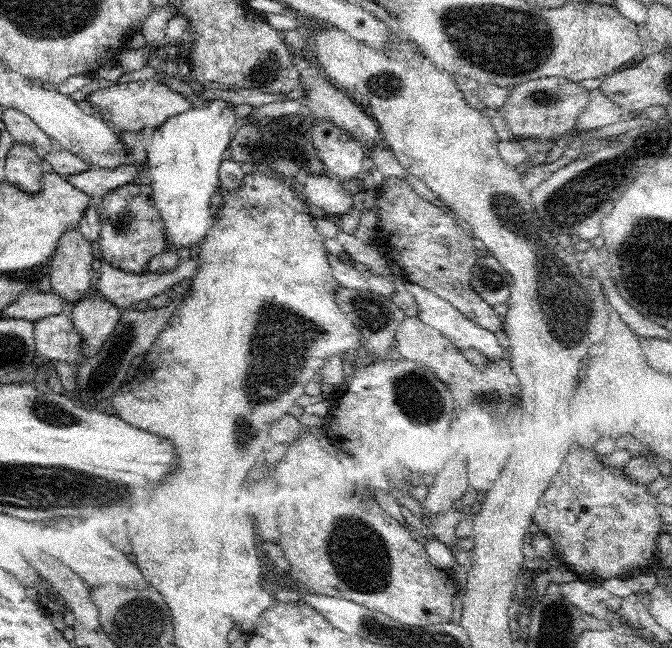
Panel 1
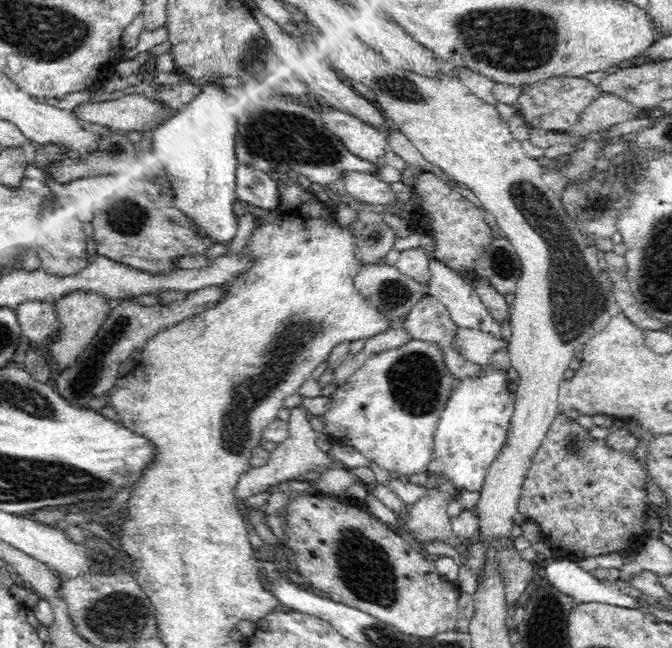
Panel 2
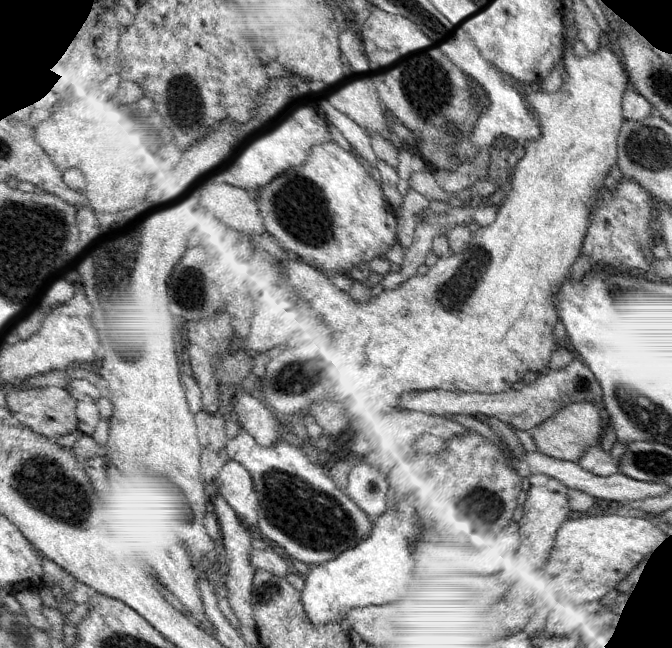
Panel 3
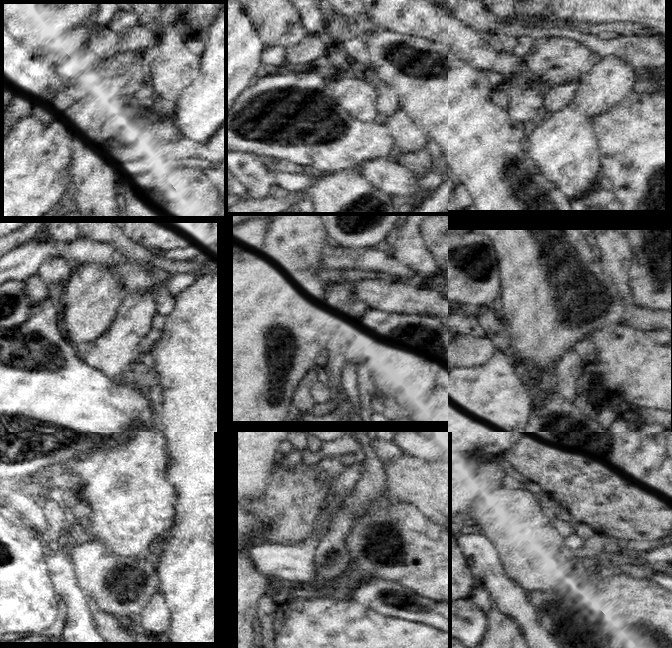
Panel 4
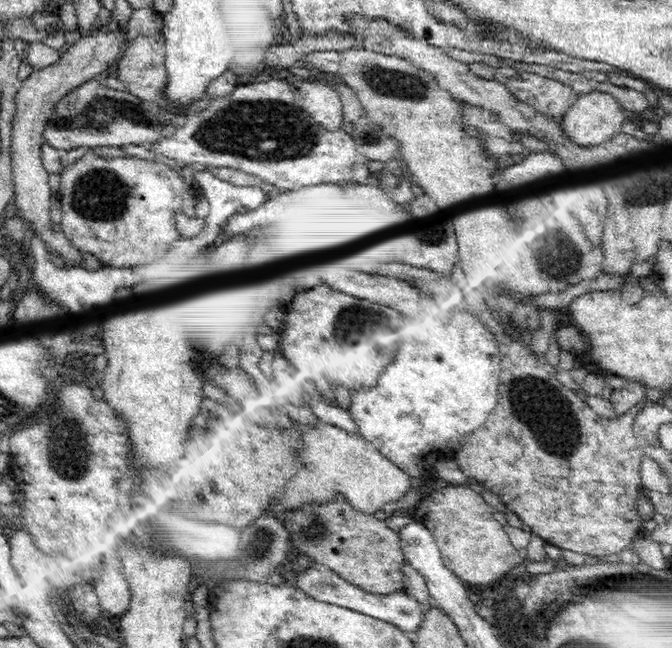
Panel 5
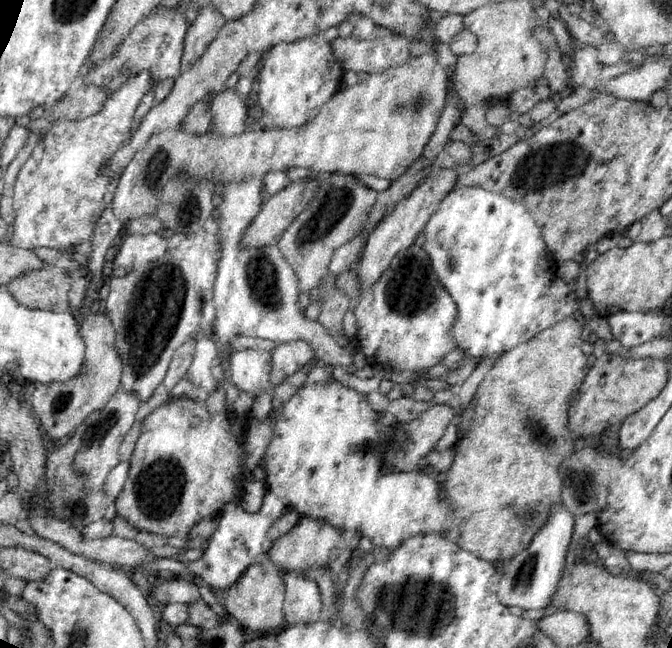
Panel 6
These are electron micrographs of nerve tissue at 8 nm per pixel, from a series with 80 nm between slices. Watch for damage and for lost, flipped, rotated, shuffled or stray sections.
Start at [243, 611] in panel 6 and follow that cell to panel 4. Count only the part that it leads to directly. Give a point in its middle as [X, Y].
[93, 297]

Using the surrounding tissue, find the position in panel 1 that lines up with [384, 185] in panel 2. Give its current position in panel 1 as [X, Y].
[352, 199]

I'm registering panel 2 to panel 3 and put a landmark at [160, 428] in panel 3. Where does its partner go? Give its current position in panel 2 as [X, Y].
[456, 145]

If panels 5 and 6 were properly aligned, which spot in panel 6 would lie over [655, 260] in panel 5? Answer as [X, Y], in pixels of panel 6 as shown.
[450, 8]

